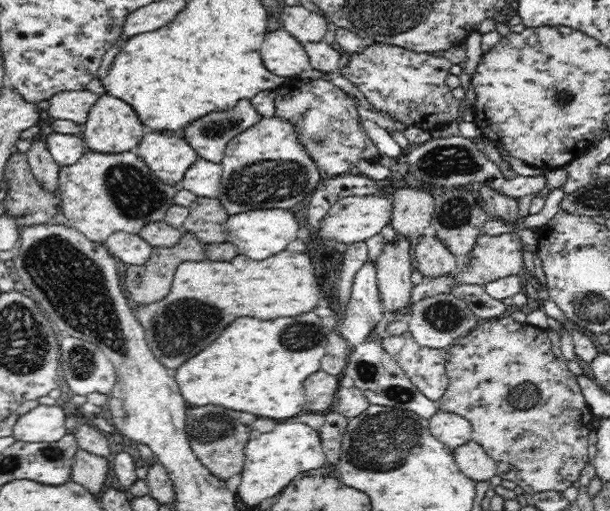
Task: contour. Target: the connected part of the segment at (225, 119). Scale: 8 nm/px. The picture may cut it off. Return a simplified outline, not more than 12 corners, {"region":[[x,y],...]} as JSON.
{"region":[[247,99],[185,129],[199,158],[221,163],[227,143],[261,120]]}

